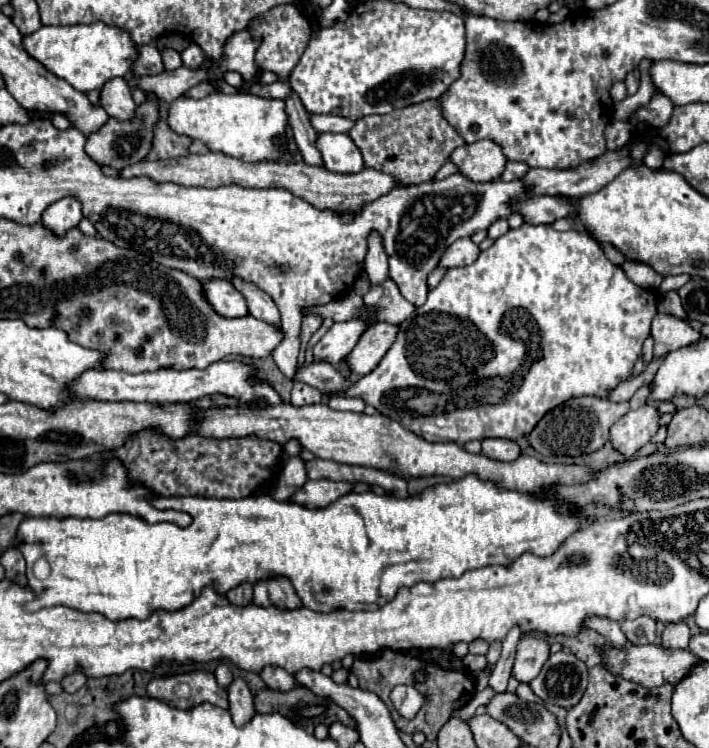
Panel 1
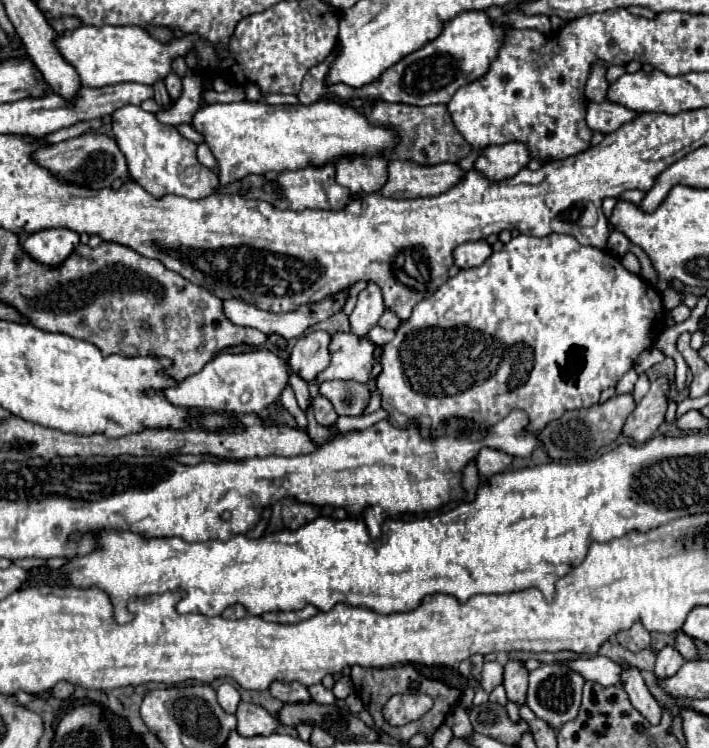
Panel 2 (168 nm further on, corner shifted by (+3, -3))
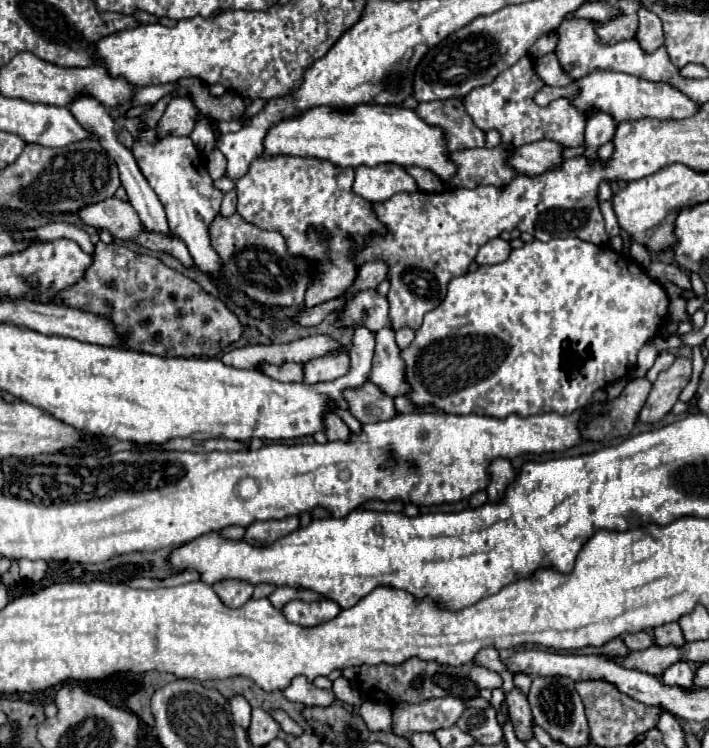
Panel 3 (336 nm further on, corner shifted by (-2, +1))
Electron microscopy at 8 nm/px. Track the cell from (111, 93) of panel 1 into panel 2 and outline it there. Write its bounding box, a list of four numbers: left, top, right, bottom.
[113,104,219,200]

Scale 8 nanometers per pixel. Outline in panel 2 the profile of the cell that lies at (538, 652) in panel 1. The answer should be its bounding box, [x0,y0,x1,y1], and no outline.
[503,662,527,706]

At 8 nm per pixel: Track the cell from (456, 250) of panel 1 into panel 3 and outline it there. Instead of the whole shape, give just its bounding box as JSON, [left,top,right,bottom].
[474,238,512,264]

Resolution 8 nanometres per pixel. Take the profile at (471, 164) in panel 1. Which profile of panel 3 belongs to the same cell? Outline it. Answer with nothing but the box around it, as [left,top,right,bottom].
[508,140,562,176]

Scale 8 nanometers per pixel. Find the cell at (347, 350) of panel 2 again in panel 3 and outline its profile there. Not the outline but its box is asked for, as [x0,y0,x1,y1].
[304,352,348,384]

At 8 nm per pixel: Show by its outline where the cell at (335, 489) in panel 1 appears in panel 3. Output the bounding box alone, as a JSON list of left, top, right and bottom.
[244,516,300,544]

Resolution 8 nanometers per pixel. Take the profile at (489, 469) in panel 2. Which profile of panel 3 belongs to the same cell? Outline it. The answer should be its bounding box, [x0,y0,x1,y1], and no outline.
[486,458,516,502]

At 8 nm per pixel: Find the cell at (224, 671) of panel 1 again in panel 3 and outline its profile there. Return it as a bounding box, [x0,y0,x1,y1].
[230,694,252,728]

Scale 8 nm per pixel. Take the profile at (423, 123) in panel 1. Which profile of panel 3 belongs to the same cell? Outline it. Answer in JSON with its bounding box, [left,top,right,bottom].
[414,98,484,152]

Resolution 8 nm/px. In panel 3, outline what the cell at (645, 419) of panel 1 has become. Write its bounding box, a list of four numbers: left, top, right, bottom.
[640,358,692,424]

